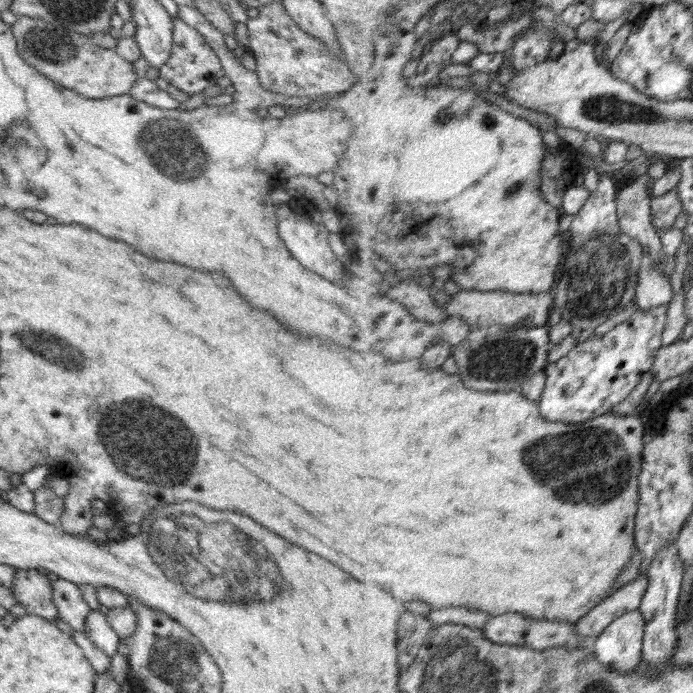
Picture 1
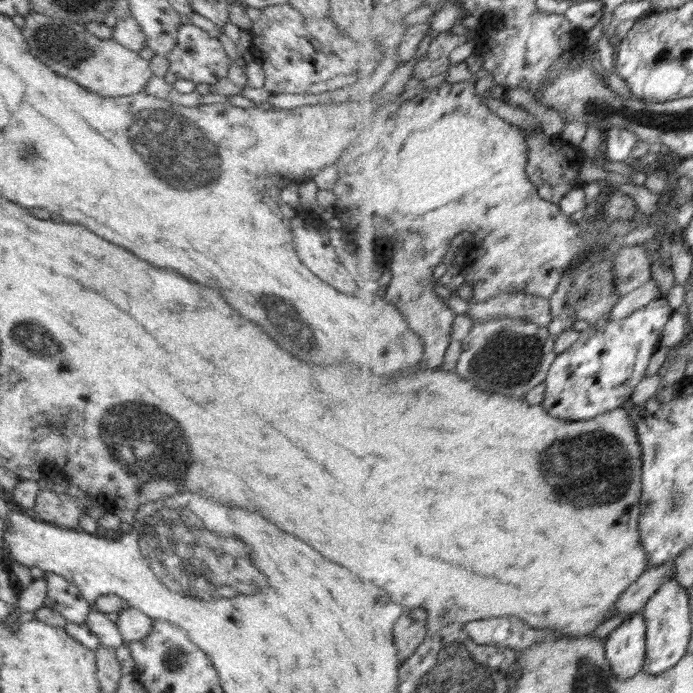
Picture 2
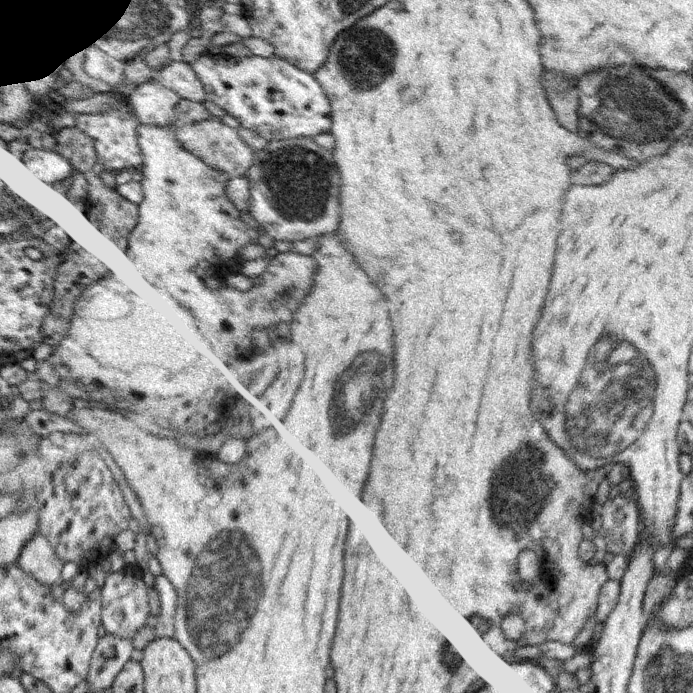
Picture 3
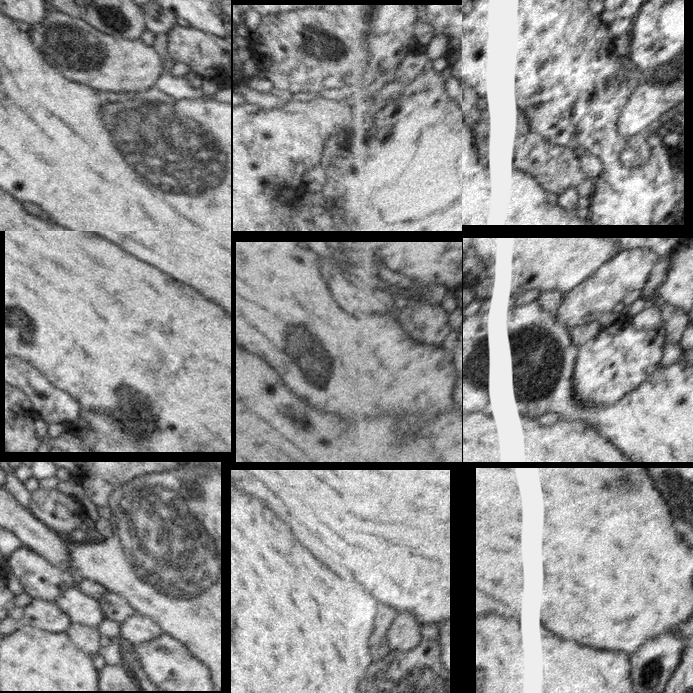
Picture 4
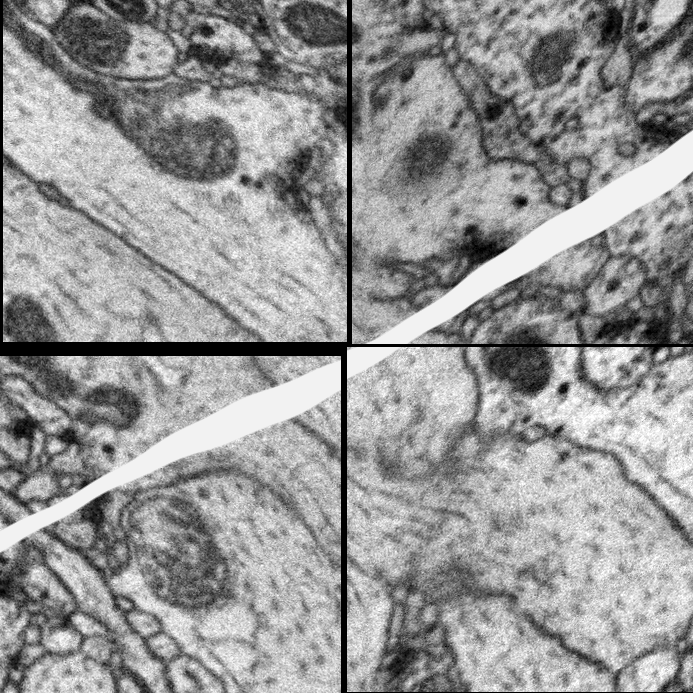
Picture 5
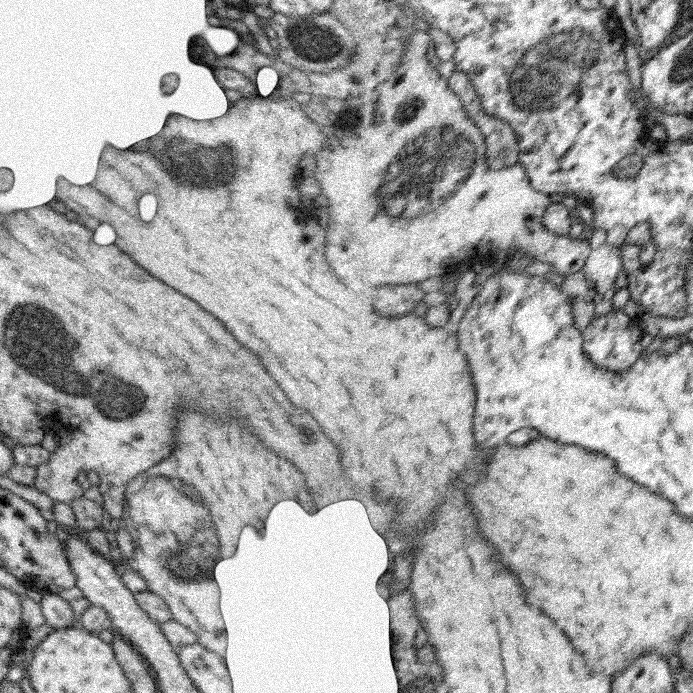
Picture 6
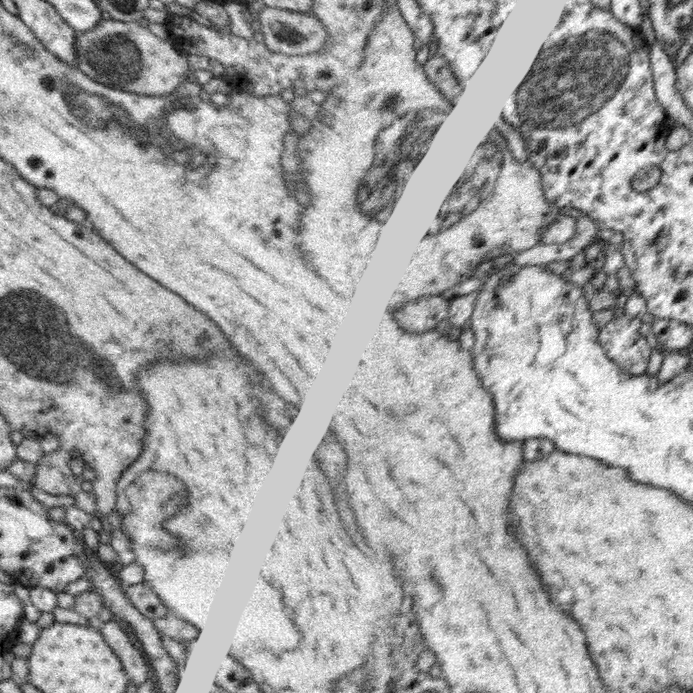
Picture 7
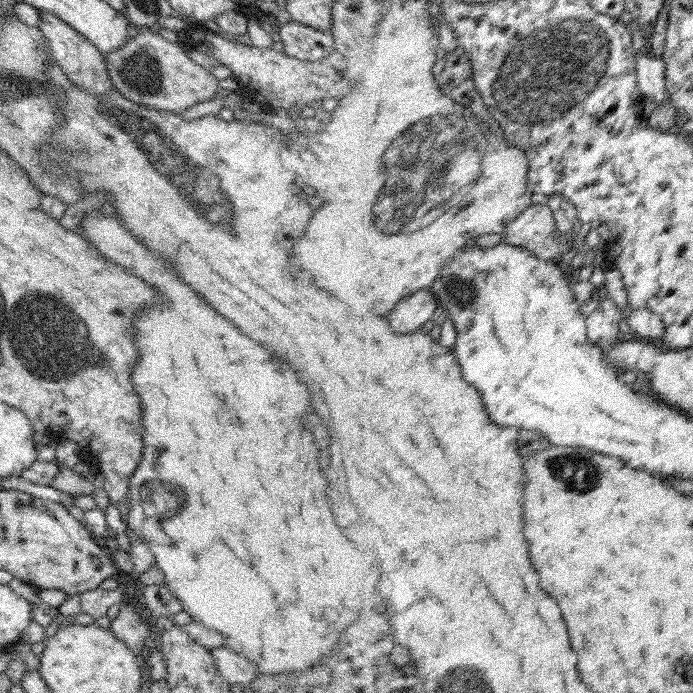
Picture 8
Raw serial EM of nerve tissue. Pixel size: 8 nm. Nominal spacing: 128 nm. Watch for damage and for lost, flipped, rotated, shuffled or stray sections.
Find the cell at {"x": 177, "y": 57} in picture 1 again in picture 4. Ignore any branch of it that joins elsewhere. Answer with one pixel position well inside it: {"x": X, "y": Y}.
{"x": 211, "y": 57}

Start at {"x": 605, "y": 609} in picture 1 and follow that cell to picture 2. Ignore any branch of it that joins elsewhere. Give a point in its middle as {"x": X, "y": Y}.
{"x": 637, "y": 598}

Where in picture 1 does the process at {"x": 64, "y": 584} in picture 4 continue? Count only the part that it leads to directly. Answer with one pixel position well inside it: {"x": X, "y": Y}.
{"x": 71, "y": 605}

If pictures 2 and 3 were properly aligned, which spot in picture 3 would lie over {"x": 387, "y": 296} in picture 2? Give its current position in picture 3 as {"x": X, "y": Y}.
{"x": 286, "y": 328}

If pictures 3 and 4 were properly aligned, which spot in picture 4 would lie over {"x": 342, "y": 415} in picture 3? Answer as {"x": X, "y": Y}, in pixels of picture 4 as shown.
{"x": 283, "y": 322}

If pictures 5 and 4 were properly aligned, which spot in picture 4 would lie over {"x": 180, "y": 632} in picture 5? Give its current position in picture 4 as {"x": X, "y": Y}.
{"x": 167, "y": 615}

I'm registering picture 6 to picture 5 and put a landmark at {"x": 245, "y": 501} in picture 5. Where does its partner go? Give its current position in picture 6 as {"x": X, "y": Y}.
{"x": 245, "y": 481}

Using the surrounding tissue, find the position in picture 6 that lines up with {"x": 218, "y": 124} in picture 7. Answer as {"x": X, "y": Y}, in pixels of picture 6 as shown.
{"x": 234, "y": 132}

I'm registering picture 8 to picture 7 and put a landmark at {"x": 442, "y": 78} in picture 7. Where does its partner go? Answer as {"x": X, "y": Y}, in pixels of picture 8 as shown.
{"x": 459, "y": 87}

